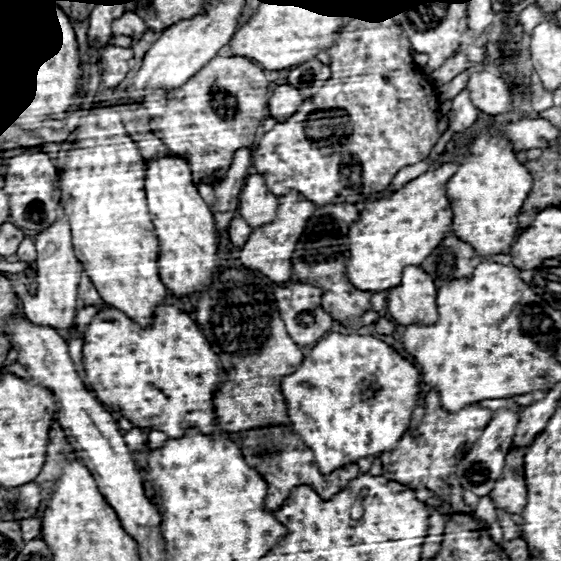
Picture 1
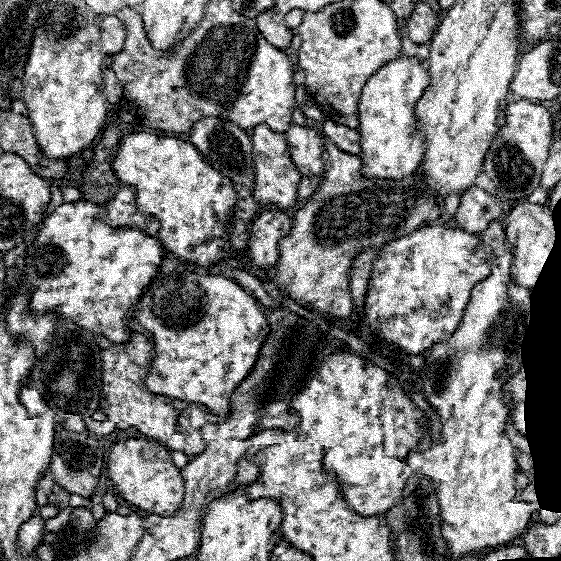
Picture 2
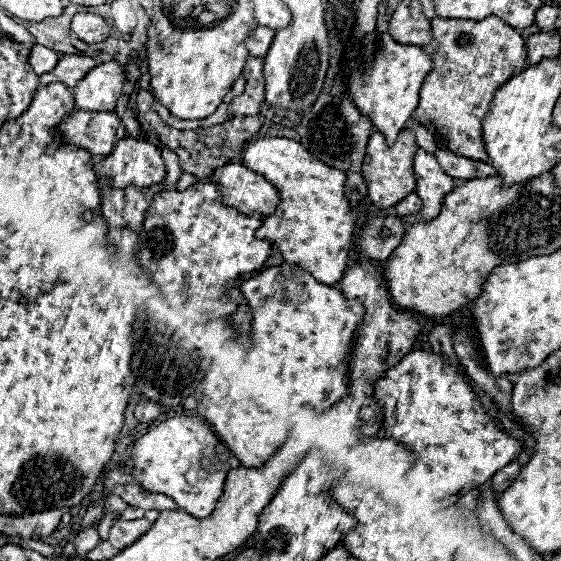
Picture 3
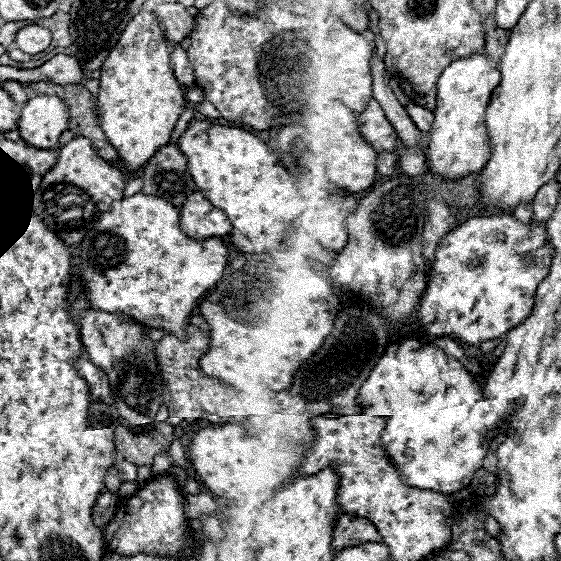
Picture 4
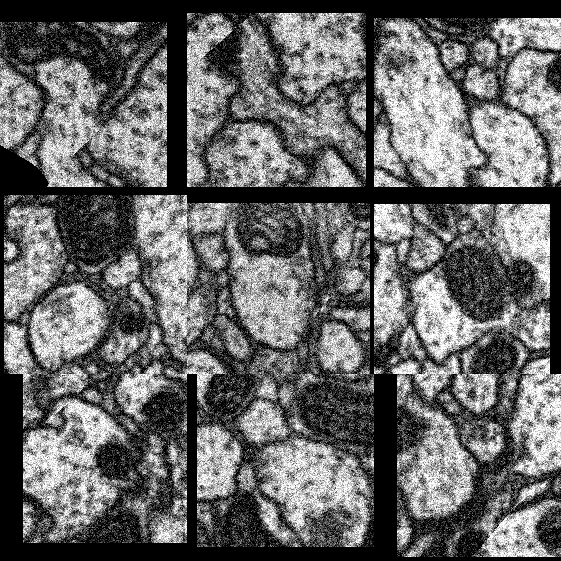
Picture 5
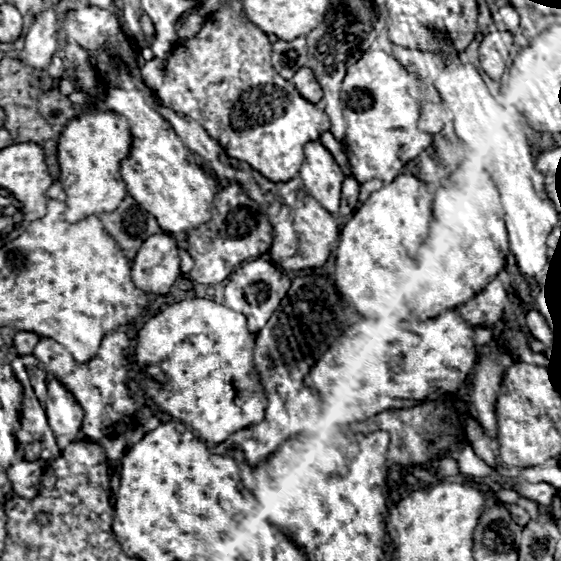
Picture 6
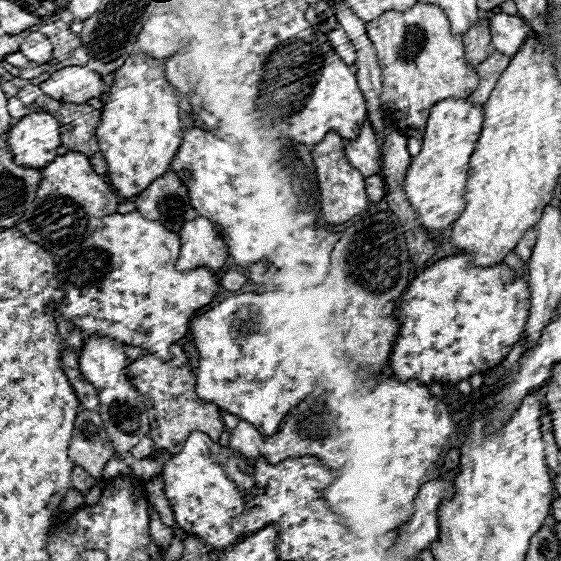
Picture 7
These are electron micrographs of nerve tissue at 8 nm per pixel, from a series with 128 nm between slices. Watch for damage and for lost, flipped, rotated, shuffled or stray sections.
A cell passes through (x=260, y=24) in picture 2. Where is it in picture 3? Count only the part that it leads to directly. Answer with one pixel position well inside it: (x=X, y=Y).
(x=408, y=26)

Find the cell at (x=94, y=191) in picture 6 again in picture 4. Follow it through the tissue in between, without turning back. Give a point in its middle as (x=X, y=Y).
(x=140, y=103)

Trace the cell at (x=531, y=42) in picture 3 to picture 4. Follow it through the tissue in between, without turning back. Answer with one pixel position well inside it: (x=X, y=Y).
(x=512, y=3)

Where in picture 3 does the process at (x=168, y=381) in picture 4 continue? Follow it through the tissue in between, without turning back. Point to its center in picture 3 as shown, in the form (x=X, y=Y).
(x=225, y=395)

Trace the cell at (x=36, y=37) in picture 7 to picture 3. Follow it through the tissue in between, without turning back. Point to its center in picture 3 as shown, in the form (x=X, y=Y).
(x=92, y=29)

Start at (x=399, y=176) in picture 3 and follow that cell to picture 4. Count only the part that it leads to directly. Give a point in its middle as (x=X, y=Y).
(x=353, y=162)

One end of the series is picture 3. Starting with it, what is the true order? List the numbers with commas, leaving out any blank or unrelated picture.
3, 5, 2, 4, 7, 1, 6

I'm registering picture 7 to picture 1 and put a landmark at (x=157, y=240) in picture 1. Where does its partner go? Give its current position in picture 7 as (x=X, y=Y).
(x=456, y=201)

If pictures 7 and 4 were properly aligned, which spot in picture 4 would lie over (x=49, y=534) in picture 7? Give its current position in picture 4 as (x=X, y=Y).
(x=95, y=517)

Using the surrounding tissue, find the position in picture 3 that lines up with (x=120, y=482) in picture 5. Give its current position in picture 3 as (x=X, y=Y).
(x=147, y=263)

